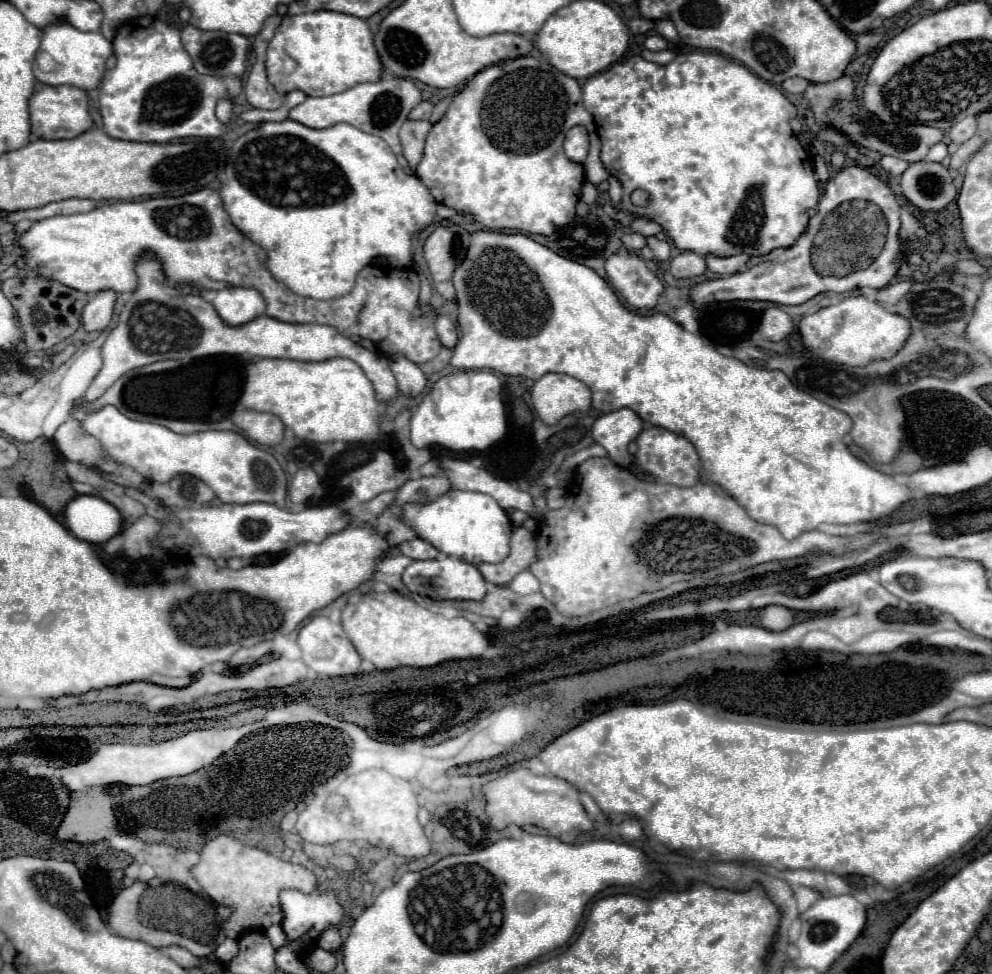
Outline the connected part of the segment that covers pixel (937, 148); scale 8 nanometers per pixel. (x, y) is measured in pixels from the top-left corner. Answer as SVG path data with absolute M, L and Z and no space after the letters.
M937 143L937 145L933 145L931 147L931 151L927 153L927 161L943 161L945 157L947 157L949 153L947 153L947 145L945 143Z

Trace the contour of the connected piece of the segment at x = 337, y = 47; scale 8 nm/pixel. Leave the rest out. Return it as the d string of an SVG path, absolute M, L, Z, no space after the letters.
M281 5L281 25L267 47L267 77L277 93L287 95L295 89L305 95L333 95L361 81L381 81L385 69L381 69L381 57L373 45L373 33L365 19L335 13L315 11L301 15L287 15L287 7Z

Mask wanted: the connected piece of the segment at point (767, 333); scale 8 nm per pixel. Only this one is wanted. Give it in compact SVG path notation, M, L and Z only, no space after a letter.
M767 309L761 317L761 323L759 323L759 333L769 339L769 341L783 341L787 339L791 333L795 331L795 325L793 325L793 319L779 311L779 309Z

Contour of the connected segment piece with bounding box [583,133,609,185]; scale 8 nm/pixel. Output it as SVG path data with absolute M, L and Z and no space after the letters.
M591 133L591 149L589 149L589 155L587 155L583 167L585 167L585 177L587 177L587 181L593 183L593 185L599 185L601 181L609 179L607 169L601 165L599 153L601 153L601 141L599 141L597 133Z

